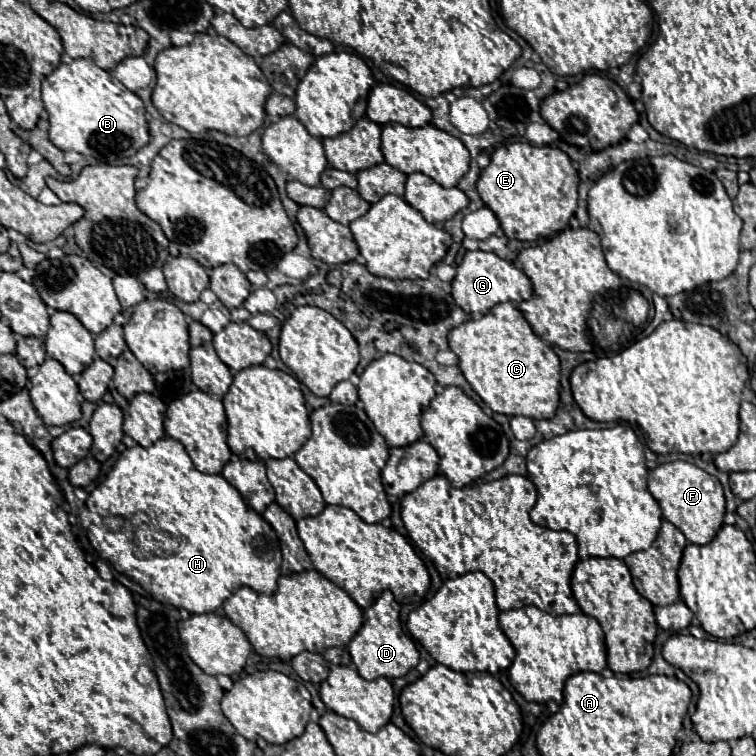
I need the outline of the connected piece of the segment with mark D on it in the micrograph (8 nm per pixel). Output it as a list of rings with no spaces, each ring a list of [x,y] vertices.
[[[390,590],[382,592],[382,596],[370,608],[364,610],[364,624],[348,644],[352,662],[356,664],[356,670],[364,680],[374,680],[378,676],[398,678],[398,676],[404,676],[408,670],[412,670],[418,664],[420,660],[418,650],[412,638],[404,634],[398,612],[400,612],[400,604],[394,600]]]

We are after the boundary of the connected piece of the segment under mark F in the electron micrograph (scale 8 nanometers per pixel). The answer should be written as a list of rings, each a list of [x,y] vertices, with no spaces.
[[[682,460],[660,464],[648,472],[648,490],[660,504],[662,516],[668,522],[672,522],[678,530],[682,530],[688,542],[698,546],[708,544],[720,530],[722,518],[726,512],[722,486],[718,478],[706,474],[698,466],[690,462],[682,462]]]

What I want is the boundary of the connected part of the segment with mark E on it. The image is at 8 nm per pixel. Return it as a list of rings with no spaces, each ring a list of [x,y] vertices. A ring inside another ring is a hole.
[[[516,142],[500,146],[482,170],[476,190],[486,208],[494,212],[504,234],[516,240],[538,240],[554,236],[568,226],[578,200],[578,172],[568,154],[552,146]]]

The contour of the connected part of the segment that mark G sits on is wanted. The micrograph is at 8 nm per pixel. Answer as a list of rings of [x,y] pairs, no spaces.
[[[472,250],[466,252],[462,262],[456,266],[456,276],[452,280],[452,298],[468,314],[486,314],[500,302],[520,304],[532,296],[532,284],[528,276],[514,264],[498,258],[494,252]]]

